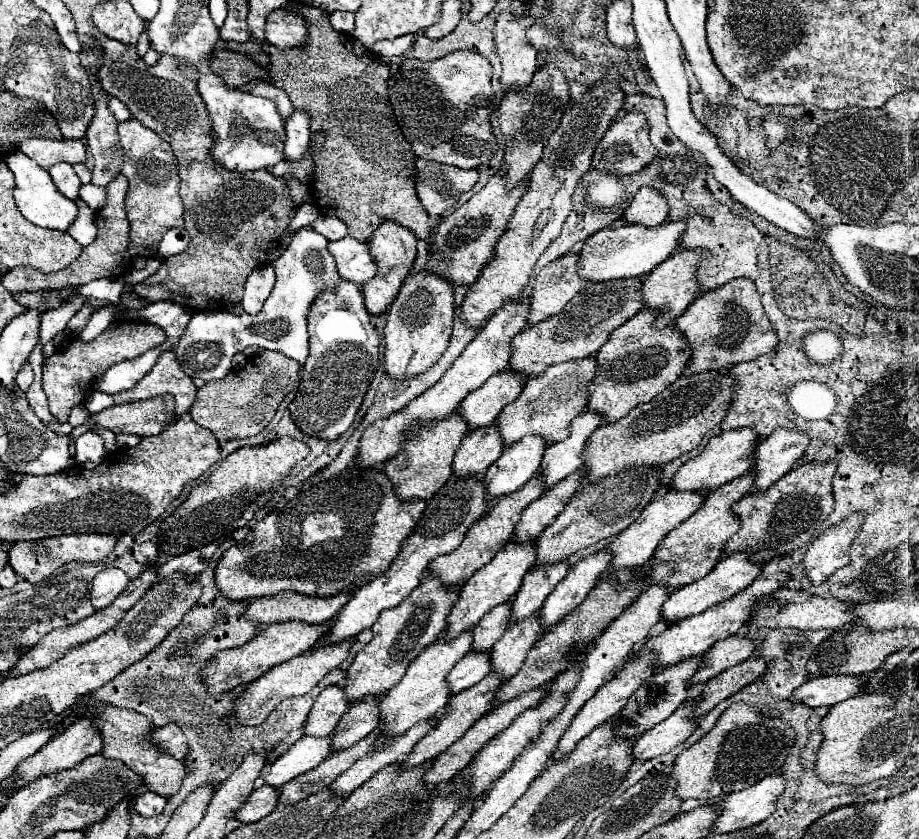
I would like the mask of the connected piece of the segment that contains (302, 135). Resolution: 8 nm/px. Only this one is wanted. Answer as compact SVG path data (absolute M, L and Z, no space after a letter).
M295 110L291 120L285 122L285 160L297 162L309 148L309 116L303 110Z

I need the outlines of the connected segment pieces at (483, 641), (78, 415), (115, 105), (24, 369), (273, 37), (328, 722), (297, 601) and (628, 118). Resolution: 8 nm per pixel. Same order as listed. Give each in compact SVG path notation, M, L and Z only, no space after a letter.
M501 604L501 608L493 608L491 612L487 612L483 620L473 628L471 650L489 652L505 630L507 630L507 604Z
M82 405L75 406L69 415L68 422L73 426L77 427L85 423L87 417L90 415L88 410Z
M109 98L109 110L111 110L111 114L117 118L117 122L125 122L125 120L131 120L131 112L127 110L127 106L121 102L121 100L117 100L117 98Z
M23 362L19 372L17 372L17 386L21 390L27 390L31 386L31 382L33 382L33 368L29 362Z
M281 8L279 12L273 12L267 20L267 40L269 44L277 48L293 48L301 46L307 38L305 22L301 16L289 14L287 8Z
M329 686L325 688L311 712L309 712L309 718L305 722L305 734L307 736L317 736L317 738L327 738L335 724L339 722L339 718L347 712L347 700L343 700L343 690L339 686Z
M281 592L279 596L265 596L251 600L245 608L245 618L257 622L259 626L279 624L279 622L307 622L323 624L331 620L335 612L351 598L349 596L331 596L331 600L315 600L313 596L299 596L297 592Z
M635 112L635 114L619 114L617 120L609 126L601 142L597 144L593 152L593 162L591 166L607 166L609 172L613 174L633 174L639 172L643 166L647 166L655 158L657 150L649 142L647 136L647 122L645 116Z

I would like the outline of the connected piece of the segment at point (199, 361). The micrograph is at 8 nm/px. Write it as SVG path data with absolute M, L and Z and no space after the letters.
M301 228L295 234L295 240L287 246L287 250L271 264L277 276L277 282L265 300L265 306L255 316L233 316L227 310L221 312L201 312L199 316L191 316L183 336L173 346L183 370L191 378L217 380L227 376L231 370L231 360L235 354L243 352L247 346L259 346L265 350L283 352L285 356L305 362L309 354L309 334L307 334L307 314L315 302L315 298L323 290L335 290L339 284L339 272L331 254L327 252L327 240L317 234L313 228Z

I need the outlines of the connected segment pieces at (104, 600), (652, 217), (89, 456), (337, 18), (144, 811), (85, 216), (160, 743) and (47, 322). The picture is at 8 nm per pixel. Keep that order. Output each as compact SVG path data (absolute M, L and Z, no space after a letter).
M105 568L93 578L93 588L91 588L91 604L95 610L101 610L109 606L129 584L129 578L123 570L119 568Z
M643 186L623 212L623 220L627 224L639 224L647 228L663 224L665 218L667 218L667 200L649 186Z
M85 432L81 434L77 440L75 440L75 446L77 446L77 454L75 454L75 460L81 464L81 466L97 466L103 462L105 458L105 446L103 446L103 440L99 434L95 432Z
M333 12L333 14L329 14L329 20L331 20L331 24L333 24L337 30L347 32L347 34L351 34L353 28L355 28L355 26L353 26L355 18L353 18L351 12Z
M145 792L145 794L139 794L135 798L135 810L141 816L157 816L157 814L161 814L165 804L167 804L167 798L159 796L157 792Z
M83 206L83 212L79 212L79 220L75 220L75 224L71 224L71 228L67 230L81 246L89 246L95 240L97 226L93 218L95 218L95 212L89 206Z
M167 724L161 728L153 728L149 732L149 740L161 750L167 752L169 756L175 756L181 760L181 756L187 754L187 740L177 724Z
M73 296L69 302L61 304L59 308L47 310L41 314L41 326L39 326L39 344L45 346L47 342L53 340L55 334L63 332L71 316L83 306L83 296Z

